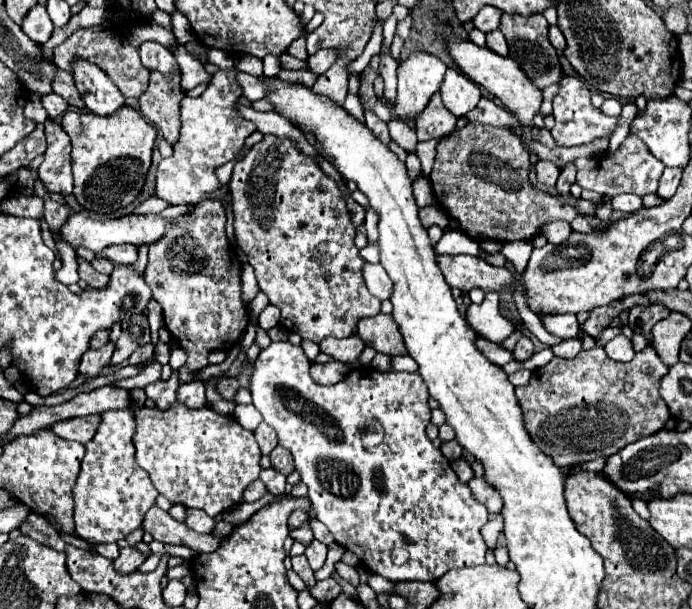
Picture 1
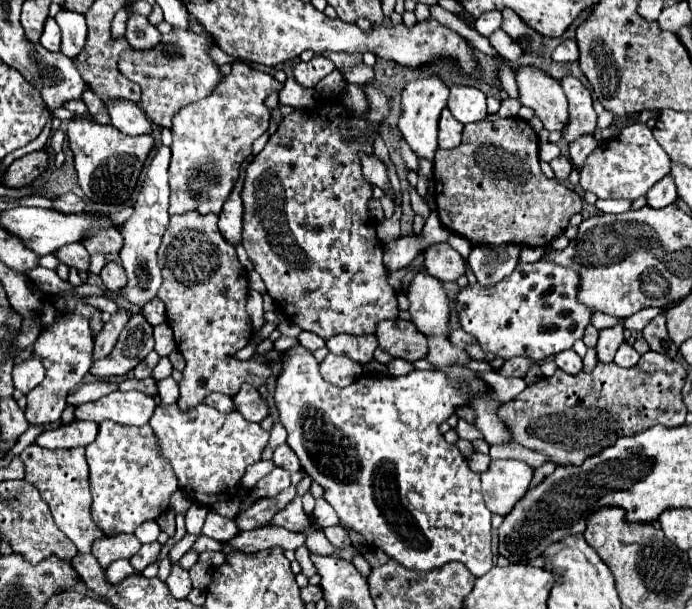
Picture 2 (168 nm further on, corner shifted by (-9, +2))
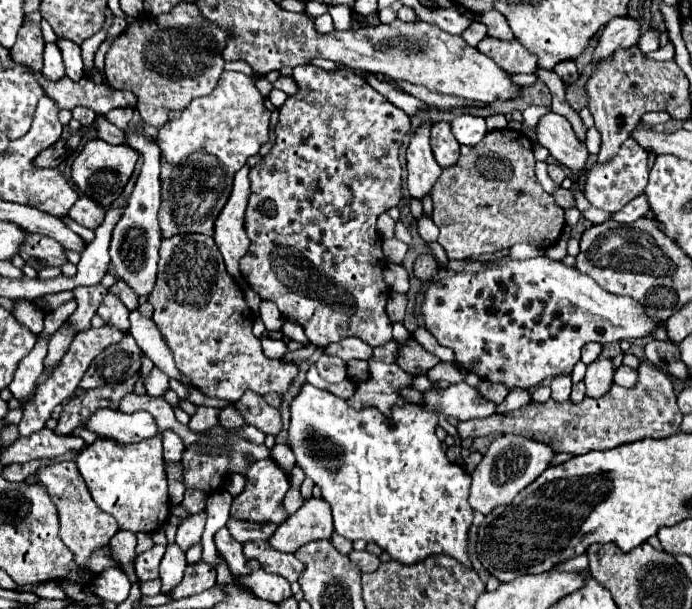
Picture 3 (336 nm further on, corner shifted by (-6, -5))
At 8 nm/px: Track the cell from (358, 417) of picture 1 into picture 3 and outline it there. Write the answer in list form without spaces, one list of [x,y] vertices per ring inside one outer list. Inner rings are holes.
[[[465,382],[453,384],[445,390],[431,388],[423,394],[423,398],[425,406],[409,402],[401,408],[393,408],[395,424],[389,424],[377,408],[355,410],[347,406],[343,398],[305,384],[299,396],[291,402],[289,446],[297,458],[297,464],[323,490],[323,498],[331,504],[337,534],[349,540],[375,542],[393,560],[405,566],[411,566],[431,554],[447,554],[465,566],[471,566],[467,558],[467,530],[473,522],[473,510],[467,502],[471,476],[459,464],[447,460],[435,436],[435,428],[441,416],[453,416],[457,420],[487,418],[495,414],[495,404],[483,400],[479,392]]]

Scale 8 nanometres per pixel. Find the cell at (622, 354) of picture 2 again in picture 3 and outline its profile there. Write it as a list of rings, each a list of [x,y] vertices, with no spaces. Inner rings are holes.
[[[621,366],[617,372],[615,372],[615,384],[617,386],[623,386],[623,388],[633,388],[637,384],[637,370],[629,368],[629,366]]]

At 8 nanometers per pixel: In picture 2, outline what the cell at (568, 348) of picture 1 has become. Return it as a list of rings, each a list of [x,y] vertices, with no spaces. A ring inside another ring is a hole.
[[[566,349],[564,353],[558,353],[558,355],[554,357],[554,361],[556,361],[556,365],[558,365],[560,369],[564,369],[566,373],[578,373],[578,371],[582,369],[582,357],[580,357],[574,349]]]

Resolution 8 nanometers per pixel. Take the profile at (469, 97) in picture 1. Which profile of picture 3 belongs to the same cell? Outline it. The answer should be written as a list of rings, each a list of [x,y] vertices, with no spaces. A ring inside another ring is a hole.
[[[463,114],[463,116],[457,116],[453,122],[451,122],[451,130],[457,138],[459,144],[465,144],[465,146],[477,146],[487,128],[485,128],[485,118],[481,116],[471,116],[471,114]]]

